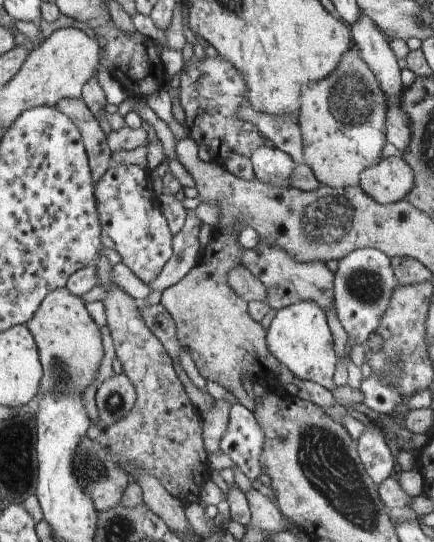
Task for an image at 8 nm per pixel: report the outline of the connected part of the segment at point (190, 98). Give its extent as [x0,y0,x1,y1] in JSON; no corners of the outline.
[179,55,270,167]

